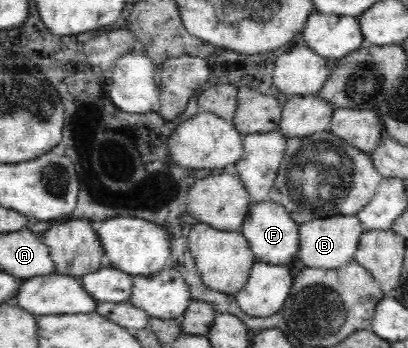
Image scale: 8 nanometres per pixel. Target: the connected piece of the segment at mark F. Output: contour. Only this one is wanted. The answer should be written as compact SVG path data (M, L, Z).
M271 200L252 202L249 213L242 223L242 235L250 244L257 261L270 262L272 265L285 265L294 260L299 249L298 227L290 213L279 203Z

